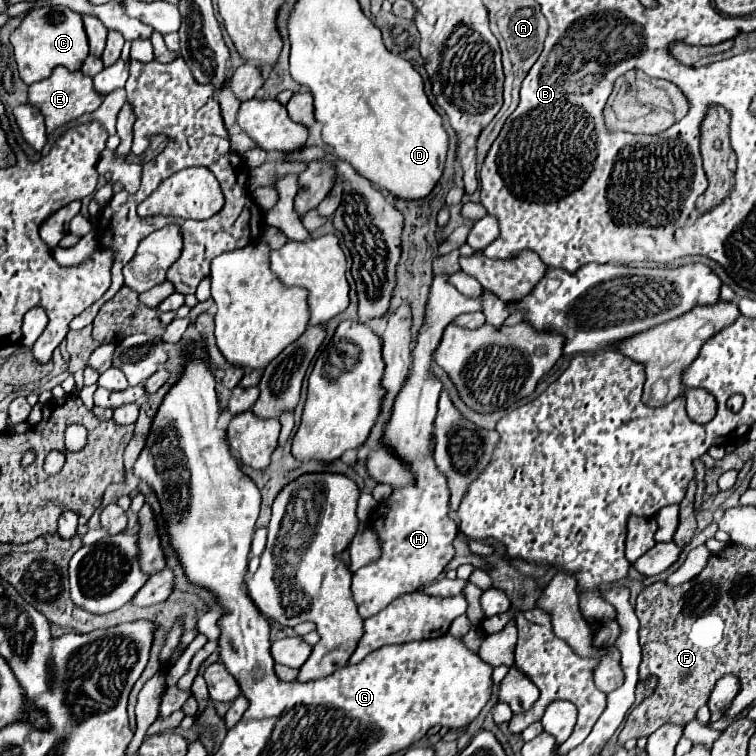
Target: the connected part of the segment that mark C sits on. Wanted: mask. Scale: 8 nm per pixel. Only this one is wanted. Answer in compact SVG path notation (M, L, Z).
M45 6L29 10L25 20L11 34L11 46L15 52L19 76L27 86L47 78L51 70L59 64L75 72L83 66L85 58L89 56L89 40L83 28L81 14L75 14L65 6Z

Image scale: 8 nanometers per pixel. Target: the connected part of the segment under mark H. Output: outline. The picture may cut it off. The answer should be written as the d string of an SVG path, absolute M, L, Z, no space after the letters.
M435 276L431 284L431 294L427 302L427 318L425 326L419 334L419 342L413 350L413 366L411 374L399 392L399 398L395 400L395 410L391 414L391 422L383 428L383 438L389 448L393 448L415 472L417 480L415 484L409 484L407 488L393 490L393 494L379 504L379 508L371 516L373 528L379 532L379 540L383 546L383 556L373 562L371 566L365 566L353 574L353 600L359 608L359 614L363 618L375 616L381 612L387 604L391 604L401 594L415 592L429 582L437 580L437 576L443 572L445 564L453 558L453 540L457 534L455 520L449 518L447 502L449 502L449 490L445 484L443 474L437 472L433 456L431 456L431 430L433 420L437 414L437 400L441 392L441 382L433 376L433 352L437 348L437 342L445 330L445 326L451 322L451 318L463 314L463 312L477 312L481 310L482 301L479 298L463 298L453 286L447 284L447 276Z

